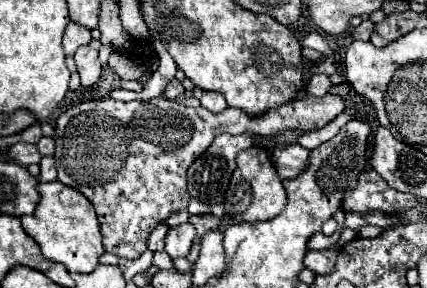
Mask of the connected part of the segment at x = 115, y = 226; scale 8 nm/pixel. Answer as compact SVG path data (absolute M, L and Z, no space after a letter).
M325 94L321 98L317 96L299 96L297 100L291 100L289 104L283 104L281 108L273 108L261 116L249 116L247 112L239 108L225 108L219 114L213 114L199 108L187 108L179 102L171 102L165 98L151 98L151 100L133 100L133 102L117 102L111 98L97 98L87 100L83 104L71 106L65 114L57 118L55 124L55 162L59 172L59 182L77 188L81 194L85 194L91 204L95 206L101 234L103 234L103 246L109 254L115 254L119 258L135 260L147 250L147 238L149 232L161 222L167 220L171 212L183 210L189 204L189 192L187 192L187 168L195 162L197 156L201 156L211 142L215 140L215 132L223 134L255 134L255 136L271 136L273 132L285 132L285 128L301 128L303 132L319 130L327 126L331 120L335 120L341 112L347 112L347 102L335 94Z

